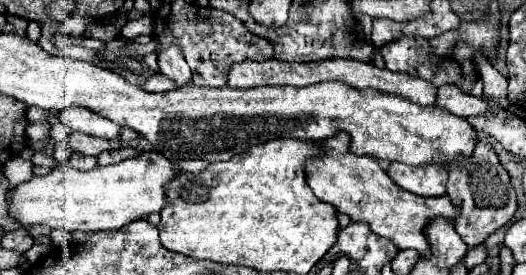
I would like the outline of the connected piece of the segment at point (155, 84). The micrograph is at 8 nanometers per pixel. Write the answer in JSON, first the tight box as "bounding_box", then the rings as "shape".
{"bounding_box":[144,74,178,92],"shape":[[[154,74],[154,76],[150,76],[146,82],[144,82],[144,88],[148,90],[148,92],[170,92],[170,90],[174,90],[174,88],[178,88],[178,86],[174,86],[174,80],[170,80],[170,78],[166,78],[164,74]]]}

